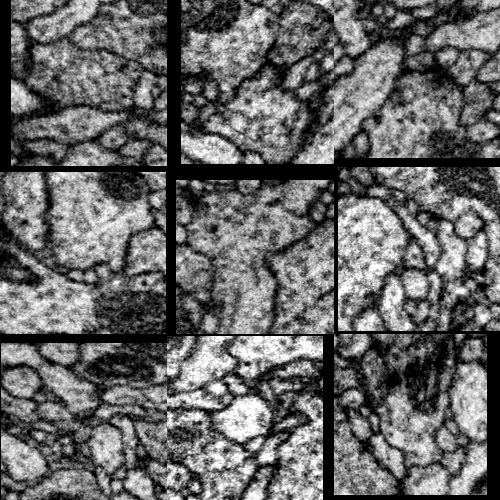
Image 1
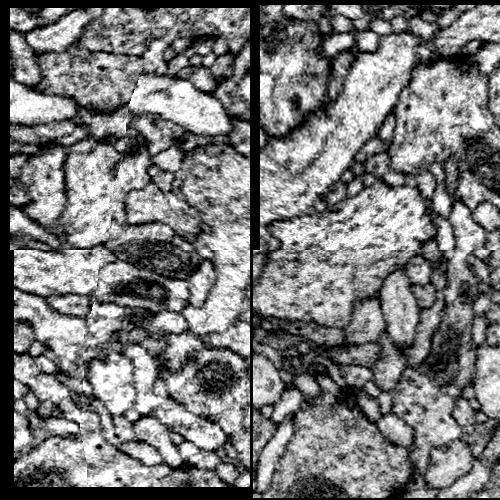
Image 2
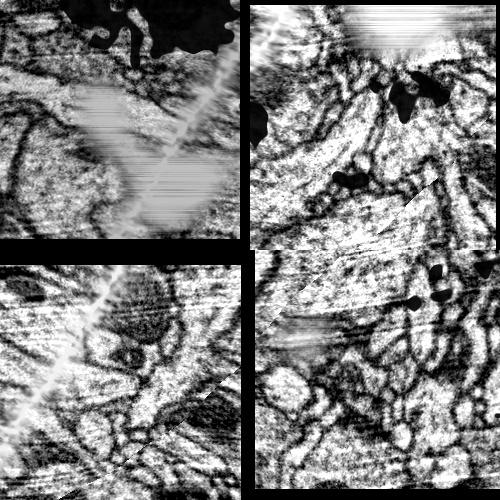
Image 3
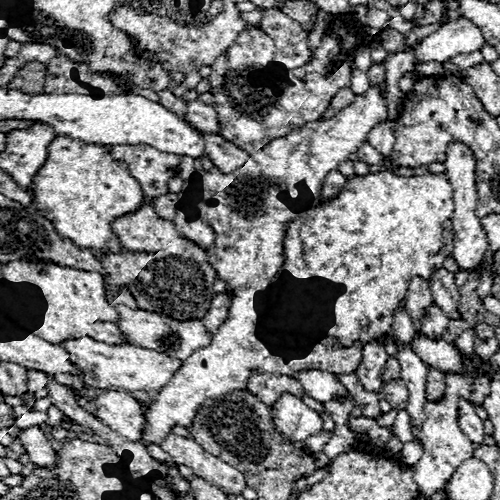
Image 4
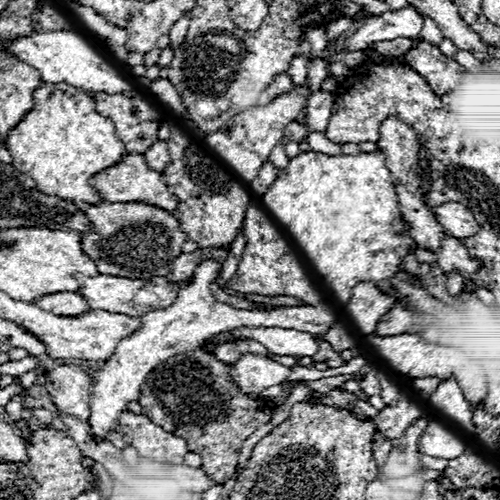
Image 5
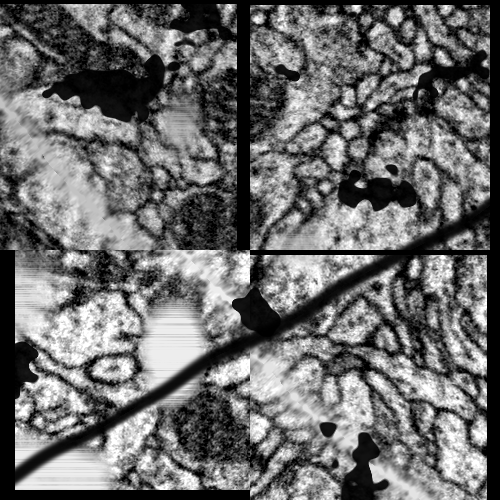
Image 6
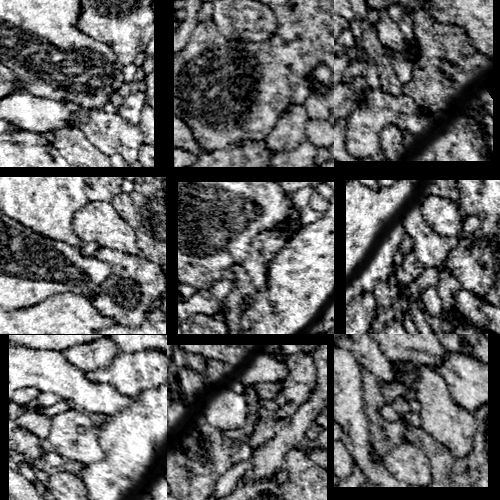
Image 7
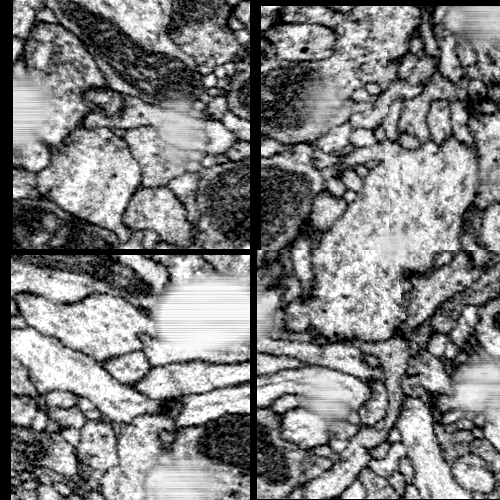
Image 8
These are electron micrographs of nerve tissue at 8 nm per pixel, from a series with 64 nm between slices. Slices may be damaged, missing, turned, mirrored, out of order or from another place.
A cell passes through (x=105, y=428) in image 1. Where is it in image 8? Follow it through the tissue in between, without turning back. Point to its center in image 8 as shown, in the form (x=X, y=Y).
(x=97, y=445)

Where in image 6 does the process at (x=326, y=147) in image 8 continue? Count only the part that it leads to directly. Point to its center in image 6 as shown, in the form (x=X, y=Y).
(x=310, y=139)

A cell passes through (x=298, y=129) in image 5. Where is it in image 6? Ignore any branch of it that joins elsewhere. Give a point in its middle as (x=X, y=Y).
(x=317, y=169)

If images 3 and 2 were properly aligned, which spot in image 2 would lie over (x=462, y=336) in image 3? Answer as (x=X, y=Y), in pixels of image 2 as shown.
(x=445, y=342)

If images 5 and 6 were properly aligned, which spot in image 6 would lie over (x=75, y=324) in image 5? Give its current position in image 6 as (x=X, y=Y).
(x=115, y=386)

